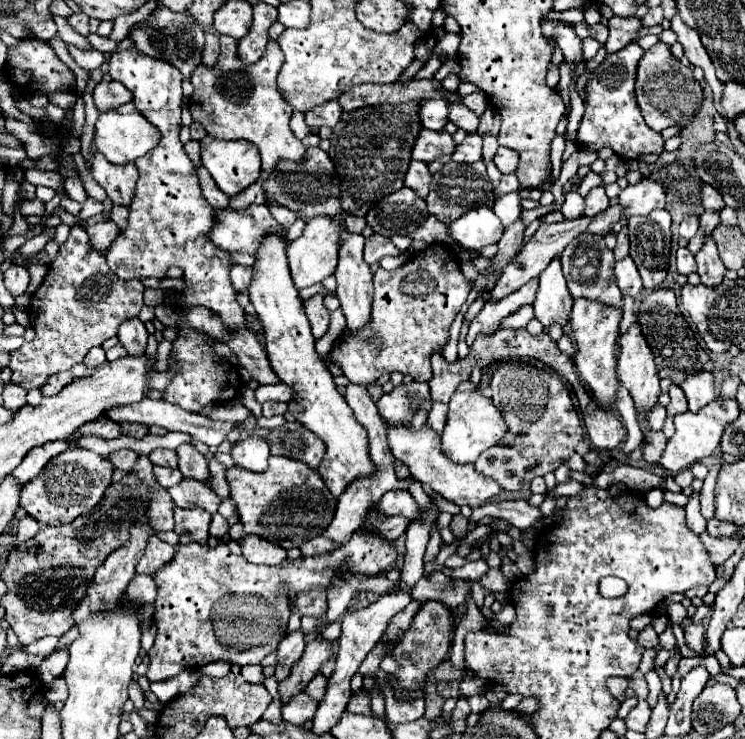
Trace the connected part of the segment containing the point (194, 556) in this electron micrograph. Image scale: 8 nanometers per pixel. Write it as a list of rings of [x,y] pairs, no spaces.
[[[354,535],[350,543],[342,545],[332,553],[324,553],[318,557],[298,557],[286,559],[282,565],[266,567],[266,565],[252,565],[242,555],[234,555],[228,545],[220,539],[216,547],[210,545],[178,545],[174,553],[174,561],[166,565],[166,569],[158,569],[154,573],[154,581],[158,587],[158,595],[154,601],[154,623],[158,627],[156,639],[150,655],[148,665],[148,679],[150,681],[164,681],[178,675],[184,669],[198,669],[212,661],[228,661],[238,663],[240,667],[250,663],[260,663],[266,655],[276,651],[278,641],[286,637],[288,627],[288,595],[290,593],[304,593],[314,587],[328,587],[336,575],[346,573],[362,573],[362,575],[378,575],[384,573],[390,565],[396,563],[396,549],[380,541],[376,537],[362,539]]]

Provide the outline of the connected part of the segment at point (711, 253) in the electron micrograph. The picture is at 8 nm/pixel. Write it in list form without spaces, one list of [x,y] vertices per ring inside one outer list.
[[[712,235],[704,237],[704,247],[696,253],[696,263],[698,263],[698,275],[700,281],[708,287],[716,287],[722,281],[722,275],[726,267],[722,265],[718,257],[718,247],[714,245]]]

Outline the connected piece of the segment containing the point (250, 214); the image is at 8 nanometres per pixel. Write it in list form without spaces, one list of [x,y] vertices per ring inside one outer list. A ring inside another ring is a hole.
[[[248,205],[242,211],[234,211],[234,209],[228,209],[228,207],[216,211],[214,227],[210,229],[208,237],[216,247],[220,247],[224,251],[242,251],[242,253],[254,255],[262,237],[268,235],[268,233],[278,233],[278,235],[282,233],[282,237],[284,237],[284,229],[272,219],[266,205]]]

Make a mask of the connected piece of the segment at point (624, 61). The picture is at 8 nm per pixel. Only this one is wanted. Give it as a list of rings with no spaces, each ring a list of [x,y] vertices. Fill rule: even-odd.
[[[638,43],[626,45],[626,49],[620,49],[618,53],[606,55],[602,65],[596,69],[592,79],[586,85],[588,93],[588,105],[586,113],[578,127],[578,143],[600,151],[602,147],[614,149],[616,155],[622,159],[636,159],[640,153],[662,153],[664,141],[660,133],[652,131],[638,109],[636,97],[634,97],[634,83],[636,83],[636,65],[642,59],[644,49]]]

